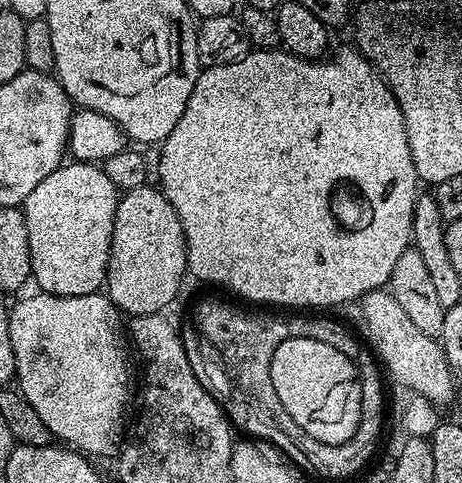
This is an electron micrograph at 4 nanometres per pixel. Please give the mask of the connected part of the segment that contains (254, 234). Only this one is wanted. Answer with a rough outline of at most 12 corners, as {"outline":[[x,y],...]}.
{"outline":[[356,48],[202,68],[160,142],[201,281],[388,286],[419,178]]}

